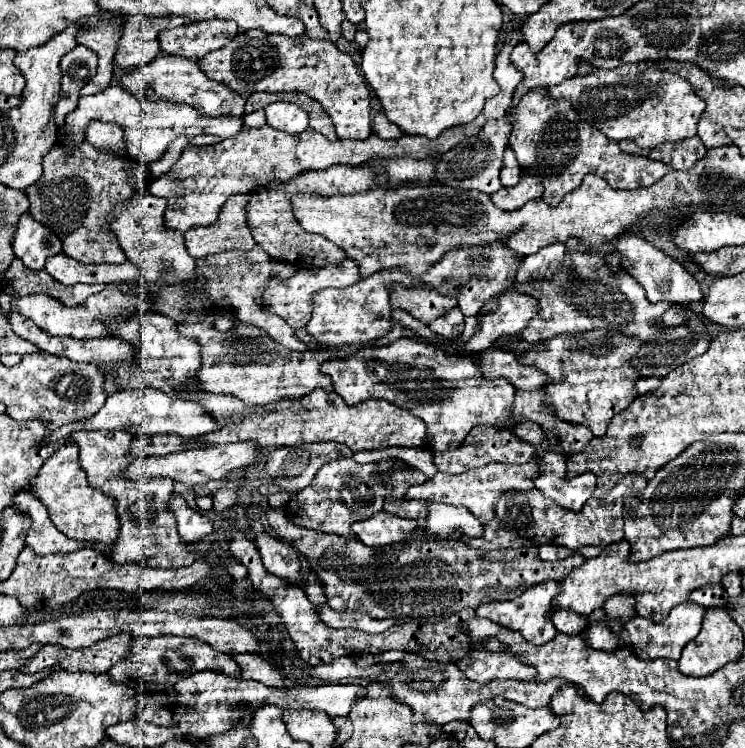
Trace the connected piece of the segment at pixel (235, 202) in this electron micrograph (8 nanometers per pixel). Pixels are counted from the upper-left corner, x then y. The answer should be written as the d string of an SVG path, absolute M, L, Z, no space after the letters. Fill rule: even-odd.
M251 194L231 196L219 212L219 218L211 226L197 226L185 234L187 252L193 258L203 258L207 254L217 254L229 248L251 250L255 240L247 228L247 200Z

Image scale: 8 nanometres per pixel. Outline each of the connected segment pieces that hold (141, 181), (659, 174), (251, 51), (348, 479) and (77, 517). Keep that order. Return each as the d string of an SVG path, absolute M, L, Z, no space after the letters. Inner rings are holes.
M83 142L81 146L71 146L71 148L67 148L65 144L53 144L51 152L47 152L47 156L43 156L43 176L35 184L31 184L31 188L27 188L25 194L31 200L29 214L37 222L51 228L61 238L63 252L69 258L75 258L77 262L83 262L83 264L103 264L103 262L121 264L127 260L127 256L119 248L115 236L111 232L107 232L103 224L107 222L109 210L117 202L123 202L131 196L145 194L149 190L151 180L153 180L153 176L149 172L149 166L143 162L131 160L131 156L115 156L109 152L95 150L89 142Z
M547 88L527 92L527 96L523 96L523 100L511 110L513 130L509 136L509 146L513 148L523 170L529 172L535 168L535 174L543 176L543 200L547 200L547 204L557 204L565 194L573 192L585 174L597 174L613 188L635 190L639 186L655 184L669 172L669 166L663 162L621 152L615 140L609 140L597 128L583 122L567 100L549 100L545 92Z
M259 30L239 32L227 46L207 54L201 68L243 96L253 92L305 92L327 110L339 138L365 140L371 134L371 90L353 58L329 40L301 38L299 42L299 38L291 40Z
M343 458L325 464L307 488L293 494L291 502L287 504L287 516L291 522L303 528L355 538L351 524L355 520L365 520L367 516L381 512L385 492L387 490L377 474L375 464L359 464L353 458Z
M69 442L31 480L35 496L47 506L53 524L73 540L85 542L105 542L113 544L119 534L119 514L115 512L115 498L99 492L99 488L91 488L87 484L87 472L79 468L79 446Z

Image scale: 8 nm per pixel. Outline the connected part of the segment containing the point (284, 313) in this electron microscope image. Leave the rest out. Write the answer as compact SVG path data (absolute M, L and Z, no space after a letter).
M345 260L343 264L333 264L333 266L325 266L325 268L301 268L297 270L297 274L289 280L271 280L269 286L265 288L265 294L263 294L263 300L265 300L265 306L281 316L293 330L299 330L299 328L305 328L305 324L309 322L311 318L311 312L313 312L313 304L311 304L311 294L321 290L321 288L327 288L327 286L333 286L333 288L347 288L355 282L361 280L361 272L359 272L359 264L355 264L355 260Z

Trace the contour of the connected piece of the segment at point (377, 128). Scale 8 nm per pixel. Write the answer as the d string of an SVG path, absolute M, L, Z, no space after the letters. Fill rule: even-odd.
M379 110L379 112L375 114L375 118L373 118L373 134L381 136L381 138L399 138L399 136L403 136L403 130L397 128L395 124L391 124L391 122L387 120L385 112Z

